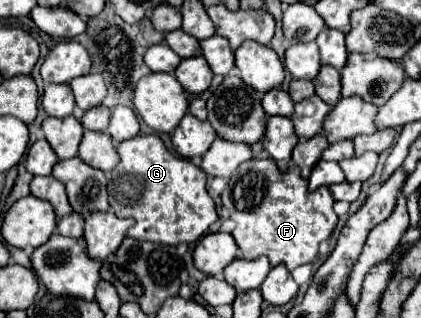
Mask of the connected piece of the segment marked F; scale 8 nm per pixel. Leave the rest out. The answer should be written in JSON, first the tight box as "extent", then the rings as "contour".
{"extent":[222,160,338,272],"contour":[[[248,160],[230,178],[228,192],[222,194],[222,204],[236,222],[232,236],[246,260],[268,256],[272,266],[286,264],[292,272],[300,264],[308,264],[318,256],[318,246],[326,240],[338,216],[332,210],[334,198],[326,186],[308,192],[308,180],[300,176],[298,166],[280,172],[274,160]]]}

